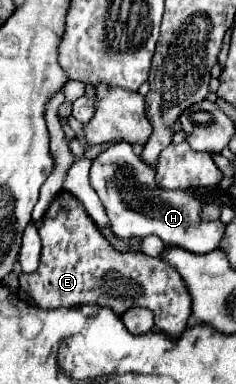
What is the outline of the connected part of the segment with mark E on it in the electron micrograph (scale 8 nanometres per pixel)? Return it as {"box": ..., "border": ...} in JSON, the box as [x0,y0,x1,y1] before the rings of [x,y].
{"box":[19,192,191,338],"border":[[[61,192],[51,202],[39,228],[39,236],[43,242],[39,268],[31,274],[19,274],[21,288],[29,292],[35,306],[49,310],[97,304],[109,306],[115,314],[123,314],[135,306],[145,306],[155,314],[155,326],[169,338],[179,338],[187,328],[191,296],[177,270],[161,258],[141,252],[123,254],[115,250],[73,194]]]}

